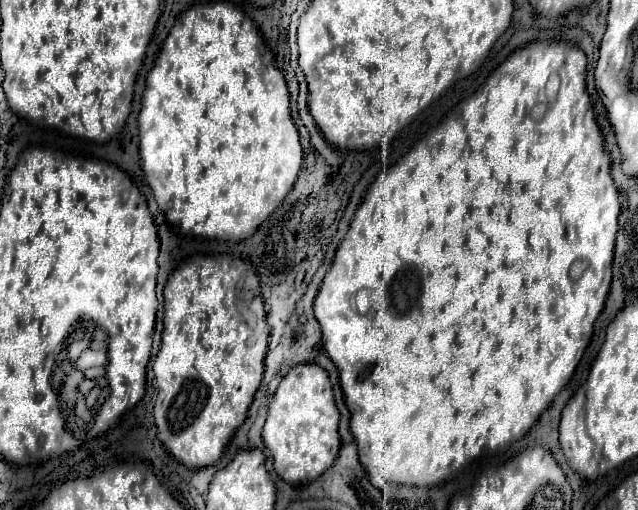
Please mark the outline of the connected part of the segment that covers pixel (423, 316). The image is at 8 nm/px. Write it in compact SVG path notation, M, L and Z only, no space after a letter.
M529 41L527 45L515 49L495 71L491 71L491 75L487 77L487 81L481 85L471 97L455 106L441 121L433 128L425 139L417 141L395 165L381 171L376 179L369 185L369 189L363 195L361 205L357 207L351 223L349 223L349 231L345 233L343 241L339 243L331 269L327 271L321 289L313 301L313 315L317 319L317 323L321 325L321 333L323 333L323 345L327 355L331 357L331 361L337 365L339 375L343 375L343 391L345 391L345 403L351 411L351 433L355 437L355 443L359 447L359 461L361 465L367 469L371 481L381 487L383 483L395 483L395 485L439 485L445 479L449 479L453 473L461 471L469 459L476 459L484 454L483 449L490 449L490 452L496 453L499 450L507 449L511 443L515 443L517 439L521 439L529 427L537 421L537 417L541 415L541 411L553 401L553 397L567 385L567 381L571 379L577 363L583 357L583 351L591 339L593 333L593 323L599 317L603 303L607 299L609 293L609 285L611 285L611 263L614 259L615 249L615 233L617 233L617 219L619 219L619 191L615 187L615 181L611 177L611 157L605 151L603 145L603 135L601 129L597 127L595 121L595 111L591 105L591 99L585 91L585 53L579 47L573 47L567 41Z

